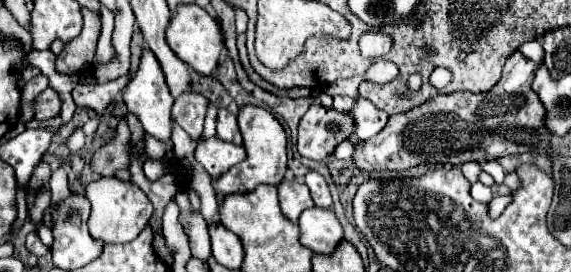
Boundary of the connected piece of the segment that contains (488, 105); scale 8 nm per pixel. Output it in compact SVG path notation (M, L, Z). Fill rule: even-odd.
M514 51L506 59L502 79L490 91L444 93L430 97L406 113L392 115L378 135L358 147L354 155L356 165L364 171L404 171L424 161L462 165L466 161L484 163L528 151L546 155L552 137L548 133L546 137L538 137L544 123L544 107L530 87L535 72L536 63Z

